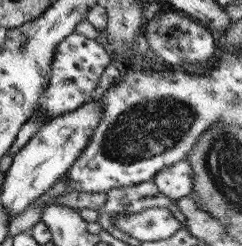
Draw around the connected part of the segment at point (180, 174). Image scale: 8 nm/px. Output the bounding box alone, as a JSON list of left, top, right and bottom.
[151,160,191,200]

